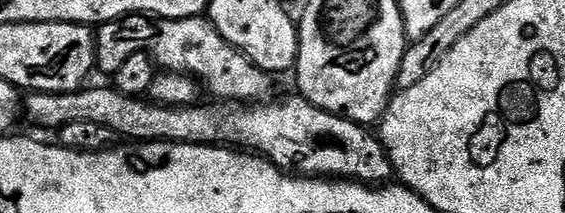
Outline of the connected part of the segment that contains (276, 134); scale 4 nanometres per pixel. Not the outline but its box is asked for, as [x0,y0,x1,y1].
[24,86,395,184]

